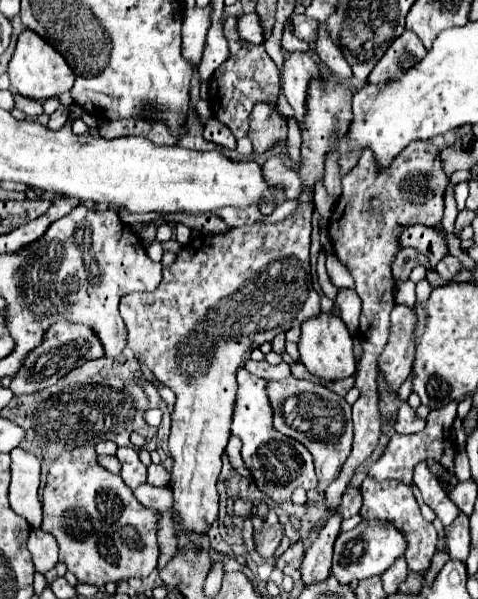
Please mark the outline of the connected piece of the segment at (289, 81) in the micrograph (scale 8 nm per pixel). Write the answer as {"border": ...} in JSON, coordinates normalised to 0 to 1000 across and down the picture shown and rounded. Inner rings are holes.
{"border":[[[607,88],[590,112],[590,152],[619,185],[619,199],[640,189],[640,152],[653,129],[669,129],[661,102],[644,88]]]}

